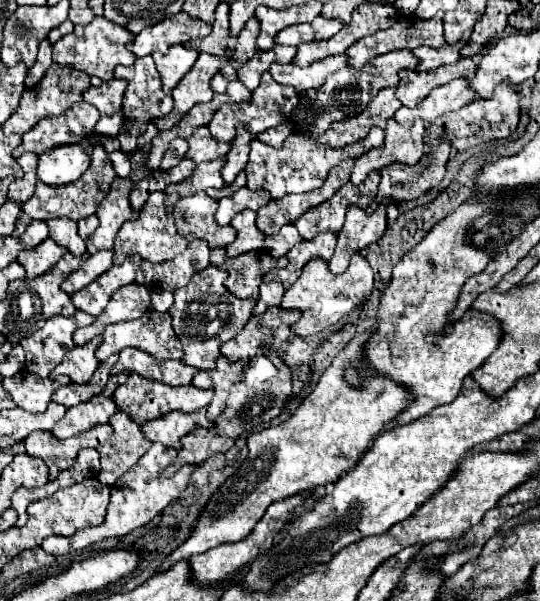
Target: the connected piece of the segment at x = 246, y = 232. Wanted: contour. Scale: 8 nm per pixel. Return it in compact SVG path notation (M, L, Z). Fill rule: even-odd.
M253 211L237 213L237 217L233 217L233 221L231 221L231 225L237 229L237 239L227 247L229 257L239 257L241 253L263 249L265 235L257 229Z

